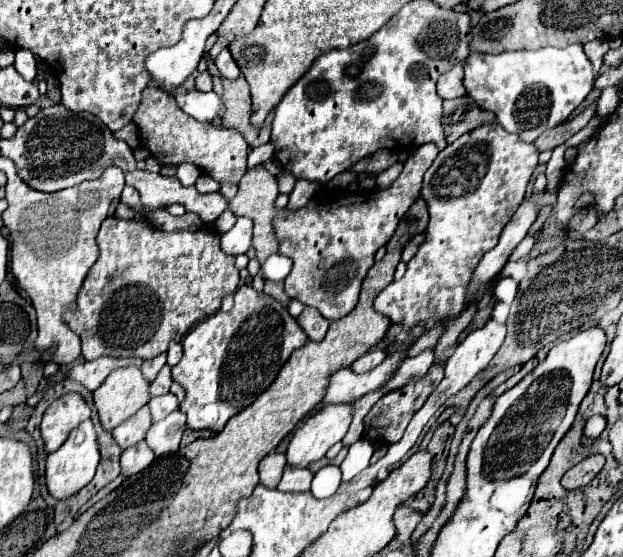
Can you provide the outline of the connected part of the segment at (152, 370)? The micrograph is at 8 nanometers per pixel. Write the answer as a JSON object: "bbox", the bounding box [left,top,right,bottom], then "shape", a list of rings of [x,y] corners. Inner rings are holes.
{"bbox":[142,354,166,382],"shape":[[[160,354],[160,356],[152,358],[152,360],[144,360],[144,364],[142,364],[142,374],[146,376],[146,380],[152,382],[164,364],[166,364],[166,354]]]}

